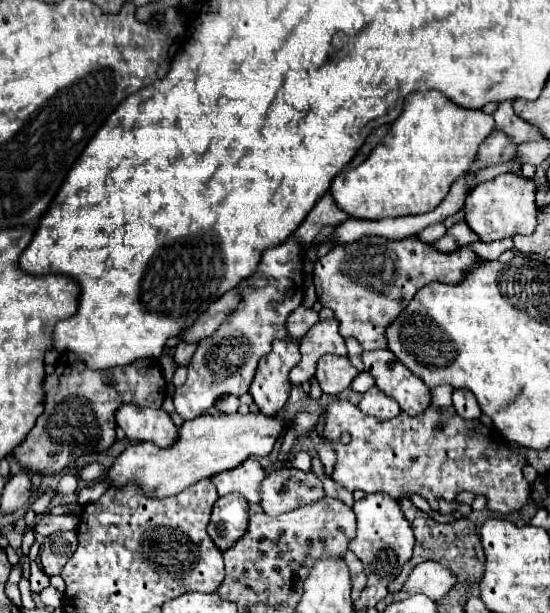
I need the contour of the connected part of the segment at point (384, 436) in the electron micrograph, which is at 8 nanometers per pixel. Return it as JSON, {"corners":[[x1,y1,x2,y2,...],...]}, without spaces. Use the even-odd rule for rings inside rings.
{"corners":[[439,385,431,389,433,403,431,407,421,413,419,417,411,417,407,413,399,413,395,419,379,421,375,417,365,415,357,405,349,401,333,401,327,407,327,421,323,439,333,443,333,449,337,453,337,463,333,471,333,479,341,483,349,491,365,491,365,493,385,493,391,499,403,499,411,493,419,493,423,499,429,501,429,505,437,511,437,499,445,499,447,503,455,501,455,495,461,491,469,491,473,495,483,495,487,499,487,509,493,513,509,515,513,511,519,511,527,499,529,499,529,483,523,477,523,465,529,461,523,453,515,451,509,441,497,431,483,425,479,419,463,419,453,403,451,403,451,385],[341,433,351,435,351,443,343,445,339,443]]}

